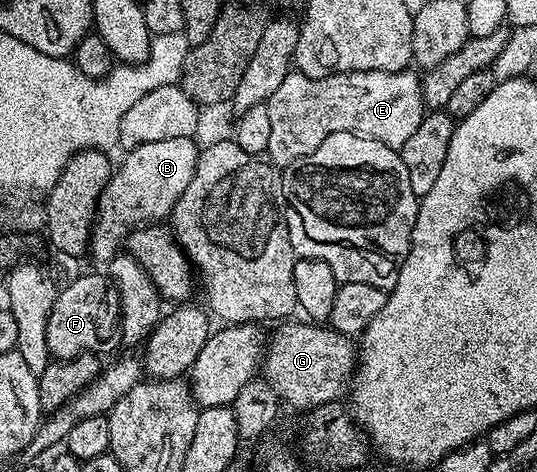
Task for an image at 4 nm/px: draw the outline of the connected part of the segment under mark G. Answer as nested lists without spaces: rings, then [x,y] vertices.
[[[299,321],[284,324],[289,326],[282,327],[276,339],[267,343],[262,374],[285,407],[293,406],[307,412],[316,406],[337,401],[340,393],[349,389],[358,365],[358,346],[349,335],[339,334],[327,325]]]

